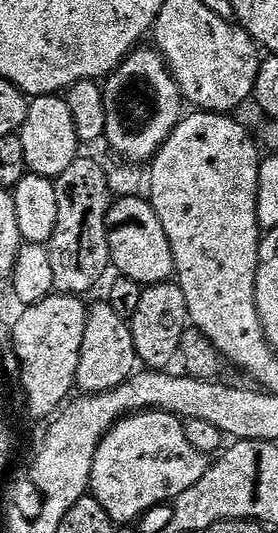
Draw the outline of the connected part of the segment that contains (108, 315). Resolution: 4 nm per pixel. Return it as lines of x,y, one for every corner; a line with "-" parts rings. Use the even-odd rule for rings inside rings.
101,301
94,307
92,304
85,317
85,332
79,353
76,390
86,395
97,395
99,392
110,391
126,383
135,374
138,367
139,360
133,340
133,331
129,327
129,319
115,313
115,309
107,301

